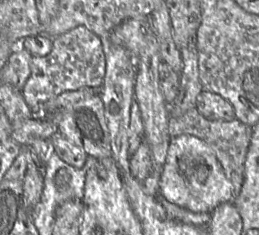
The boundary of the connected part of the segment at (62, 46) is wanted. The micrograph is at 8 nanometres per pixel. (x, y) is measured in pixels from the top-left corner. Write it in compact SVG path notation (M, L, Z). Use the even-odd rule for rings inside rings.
M78 26L52 38L52 50L46 56L32 56L31 73L20 90L28 106L45 103L68 91L100 88L106 71L106 59L101 38L84 26Z

